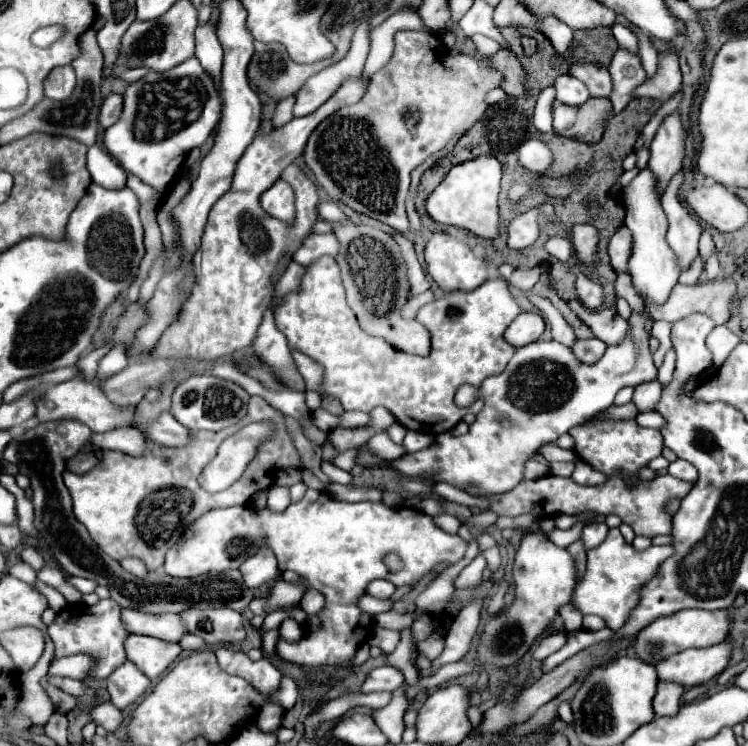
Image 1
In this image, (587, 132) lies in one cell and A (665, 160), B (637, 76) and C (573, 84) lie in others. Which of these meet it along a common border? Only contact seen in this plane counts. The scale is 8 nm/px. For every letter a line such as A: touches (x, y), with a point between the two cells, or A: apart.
A: apart
B: touches (612, 105)
C: touches (585, 102)

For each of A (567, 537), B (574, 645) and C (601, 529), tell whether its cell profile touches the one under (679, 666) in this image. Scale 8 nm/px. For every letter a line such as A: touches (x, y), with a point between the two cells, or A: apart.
A: apart
B: apart
C: apart

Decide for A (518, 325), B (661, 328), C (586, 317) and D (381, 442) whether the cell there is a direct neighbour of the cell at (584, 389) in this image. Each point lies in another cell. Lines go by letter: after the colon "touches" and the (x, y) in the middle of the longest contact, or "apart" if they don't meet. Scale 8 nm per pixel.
A: touches (529, 343)
B: touches (653, 362)
C: touches (624, 338)
D: touches (397, 457)

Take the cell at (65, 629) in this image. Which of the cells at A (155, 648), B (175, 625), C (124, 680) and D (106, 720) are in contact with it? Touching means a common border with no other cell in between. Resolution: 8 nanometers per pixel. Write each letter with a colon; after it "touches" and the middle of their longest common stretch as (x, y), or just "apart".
A: touches (124, 647)
B: touches (122, 622)
C: touches (114, 668)
D: apart

